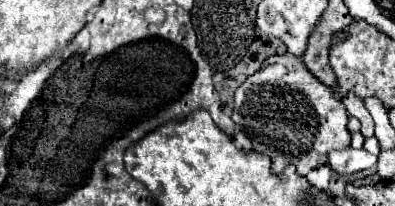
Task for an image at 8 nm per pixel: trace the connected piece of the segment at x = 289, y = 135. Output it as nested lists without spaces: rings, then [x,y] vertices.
[[[292,53],[272,55],[268,57],[260,71],[248,77],[234,93],[234,111],[232,121],[246,133],[254,145],[254,151],[268,155],[272,159],[272,173],[282,173],[286,165],[294,165],[300,175],[326,165],[328,153],[332,149],[346,149],[350,147],[350,133],[346,129],[348,113],[340,99],[334,97],[332,89],[320,83],[304,65],[302,57],[294,57]]]

